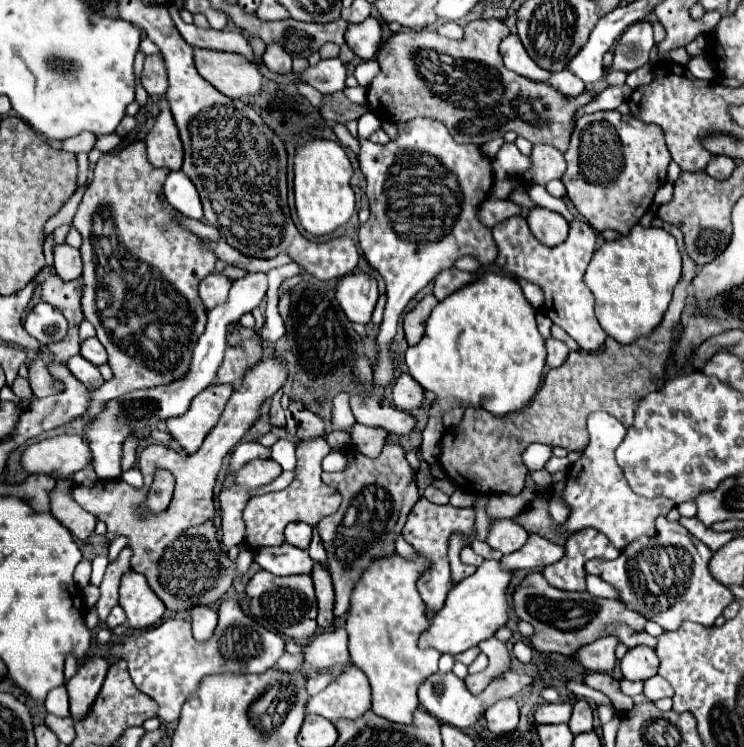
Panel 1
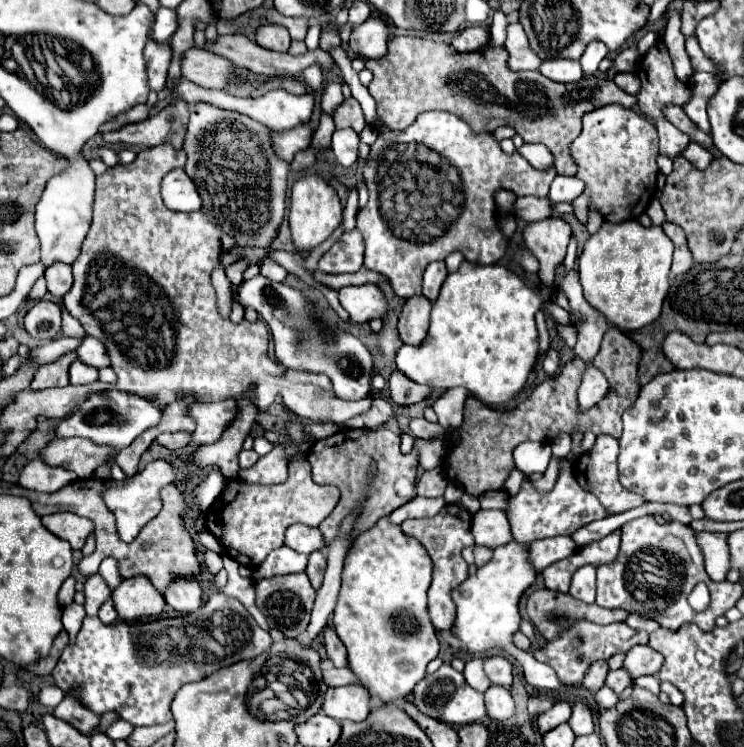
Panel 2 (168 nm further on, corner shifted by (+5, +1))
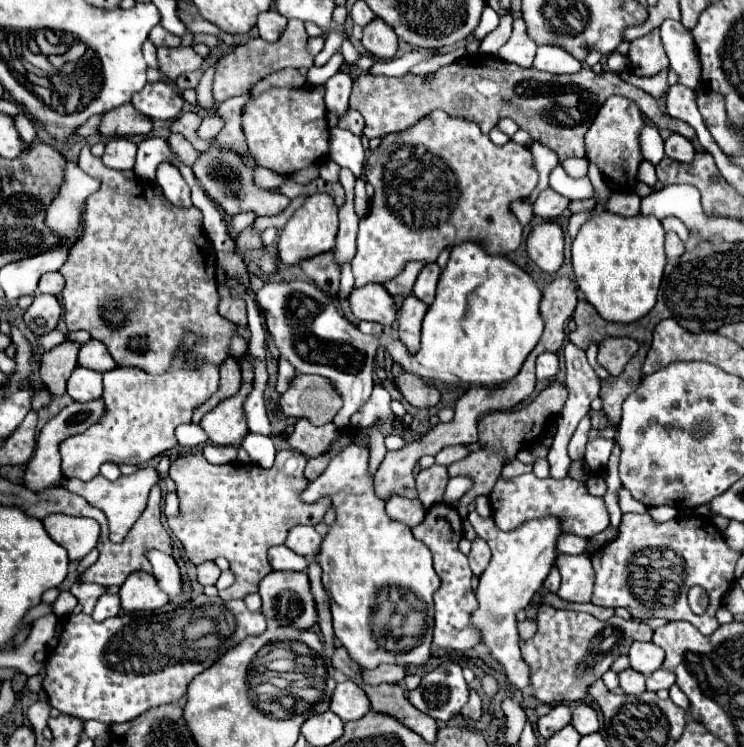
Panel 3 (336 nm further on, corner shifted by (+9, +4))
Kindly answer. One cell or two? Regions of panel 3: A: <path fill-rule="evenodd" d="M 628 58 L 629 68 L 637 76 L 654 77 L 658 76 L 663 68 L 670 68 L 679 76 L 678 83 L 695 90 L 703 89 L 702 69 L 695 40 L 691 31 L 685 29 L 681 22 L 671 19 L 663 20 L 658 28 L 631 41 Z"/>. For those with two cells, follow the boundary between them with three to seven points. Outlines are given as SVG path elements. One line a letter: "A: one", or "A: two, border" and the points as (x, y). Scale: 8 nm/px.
A: two, border (658, 27), (659, 36), (670, 67)

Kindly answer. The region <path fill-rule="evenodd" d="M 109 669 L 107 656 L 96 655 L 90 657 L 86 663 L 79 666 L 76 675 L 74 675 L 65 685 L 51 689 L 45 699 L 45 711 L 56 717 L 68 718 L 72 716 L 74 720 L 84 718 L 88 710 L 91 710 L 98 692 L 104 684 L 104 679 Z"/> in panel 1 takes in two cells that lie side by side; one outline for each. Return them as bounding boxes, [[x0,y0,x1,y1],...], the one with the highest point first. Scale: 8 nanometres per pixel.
[[66,656,109,719],[45,685,70,718]]

